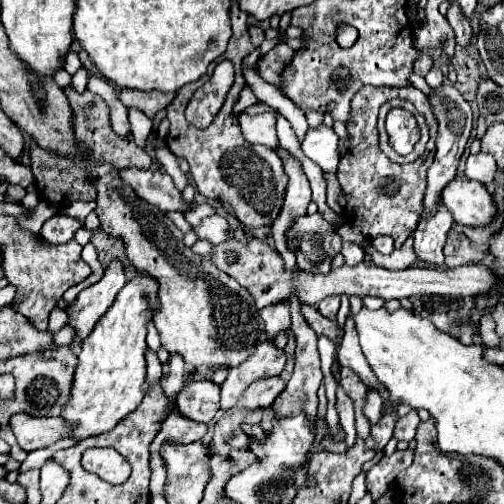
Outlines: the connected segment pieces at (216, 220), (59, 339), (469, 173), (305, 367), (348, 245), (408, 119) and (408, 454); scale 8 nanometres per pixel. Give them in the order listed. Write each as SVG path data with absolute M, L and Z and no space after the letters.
M214 215L214 217L206 217L206 219L200 223L200 227L194 229L194 231L196 231L196 235L198 235L200 239L208 239L210 243L220 245L220 243L224 243L226 239L230 239L230 237L228 237L228 229L230 229L228 221L226 221L224 217L220 217L220 215Z
M64 326L57 332L52 333L55 346L69 345L74 338L75 331L69 326Z
M486 153L470 155L466 161L466 177L480 181L482 185L490 185L496 175L496 163Z
M292 293L290 295L290 315L292 315L292 331L296 335L296 363L294 363L294 373L286 385L286 389L282 391L282 395L278 395L278 399L272 405L272 411L278 419L284 417L292 417L292 415L306 415L310 419L310 423L314 425L316 419L316 409L318 409L318 387L322 383L322 371L320 371L320 355L318 355L318 347L316 347L316 333L314 329L308 325L308 321L302 317L302 303L298 301L298 295Z
M348 241L343 242L340 253L344 255L346 265L356 265L356 263L360 263L364 259L363 249L359 245Z
M390 109L386 115L386 133L390 139L390 145L398 155L408 155L414 149L414 145L420 141L420 131L416 125L416 119L406 109Z
M410 449L396 450L390 457L382 457L368 473L366 473L366 489L372 495L372 499L380 499L390 487L394 487L394 481L400 471L406 470L413 462L414 453Z

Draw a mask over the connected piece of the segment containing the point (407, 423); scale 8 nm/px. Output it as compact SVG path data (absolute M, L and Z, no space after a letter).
M410 411L408 415L400 417L394 429L394 439L414 439L418 423L420 423L420 417L416 411Z

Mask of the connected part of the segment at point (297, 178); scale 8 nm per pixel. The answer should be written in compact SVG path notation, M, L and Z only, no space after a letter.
M298 159L284 161L284 169L286 169L286 175L290 177L290 181L288 181L282 211L280 211L278 219L274 221L272 233L274 233L274 241L276 241L274 249L282 255L286 271L296 275L300 271L300 267L296 265L294 251L288 249L288 231L292 229L296 219L306 215L306 209L308 209L308 203L310 203L310 185L308 185L308 179L306 179Z

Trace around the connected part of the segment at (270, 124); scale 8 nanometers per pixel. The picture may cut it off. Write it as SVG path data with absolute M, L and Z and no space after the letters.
M270 111L260 113L260 115L240 113L238 115L238 125L240 125L246 141L270 145L272 149L276 147L276 119Z

